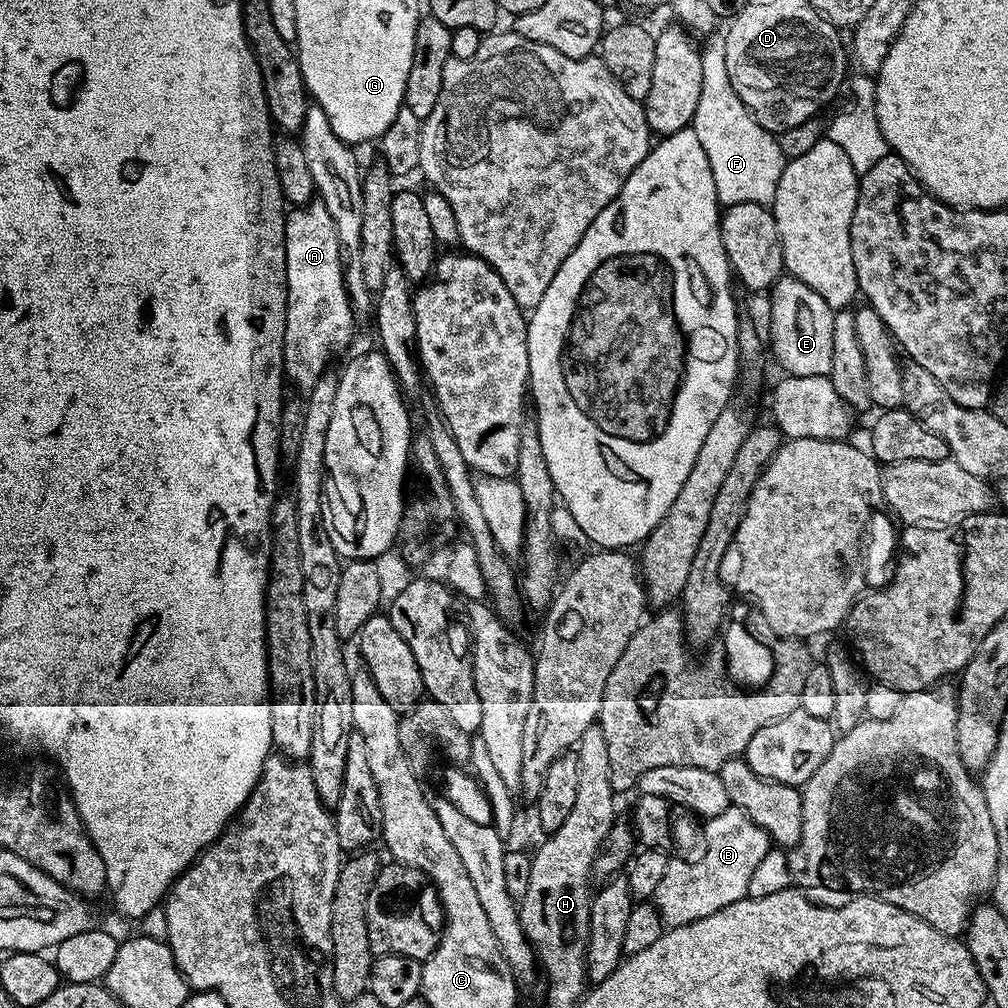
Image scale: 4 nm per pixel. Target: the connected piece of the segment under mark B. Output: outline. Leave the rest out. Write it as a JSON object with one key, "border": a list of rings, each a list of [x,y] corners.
{"border":[[[730,806],[722,814],[709,816],[703,827],[705,853],[702,860],[691,864],[679,858],[673,859],[670,864],[670,878],[658,882],[654,903],[660,921],[668,928],[677,928],[698,918],[706,918],[745,899],[754,869],[770,850],[766,830],[749,820],[741,808]]]}

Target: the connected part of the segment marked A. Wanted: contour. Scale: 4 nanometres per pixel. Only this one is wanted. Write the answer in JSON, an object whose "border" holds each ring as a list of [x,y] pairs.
{"border":[[[313,198],[307,204],[301,204],[293,207],[291,211],[284,217],[284,249],[286,250],[286,330],[284,331],[284,375],[287,383],[293,384],[296,388],[309,390],[314,386],[314,382],[318,382],[318,378],[322,378],[324,372],[329,371],[332,359],[339,352],[344,352],[348,348],[348,343],[352,340],[352,335],[356,332],[356,323],[358,317],[352,311],[352,299],[348,297],[348,287],[344,281],[344,249],[340,247],[340,239],[338,238],[338,230],[334,230],[334,218],[330,218],[326,206],[319,198]]]}

